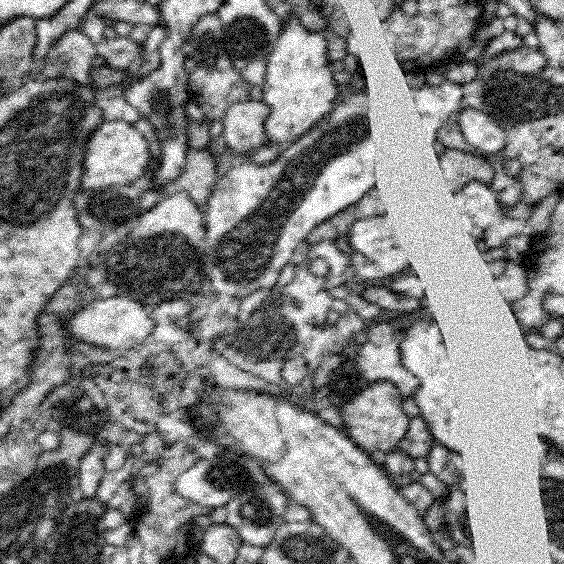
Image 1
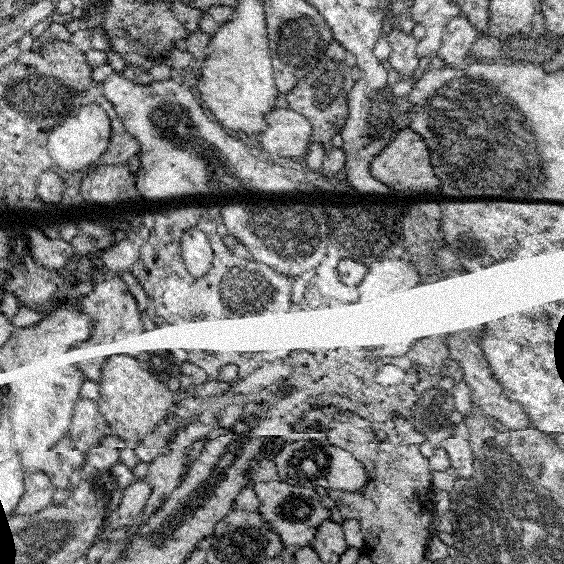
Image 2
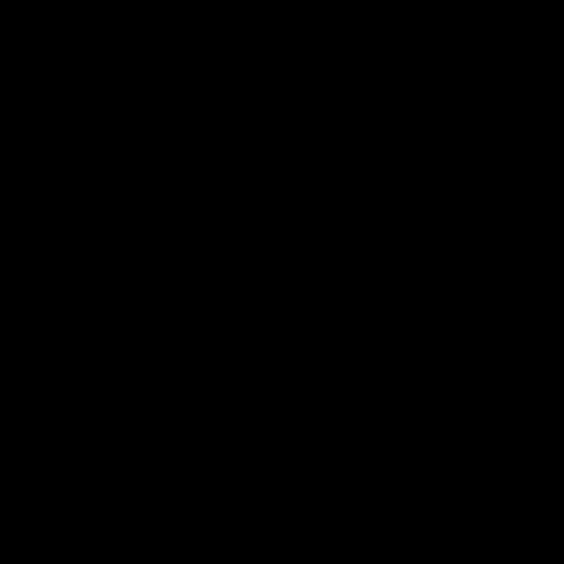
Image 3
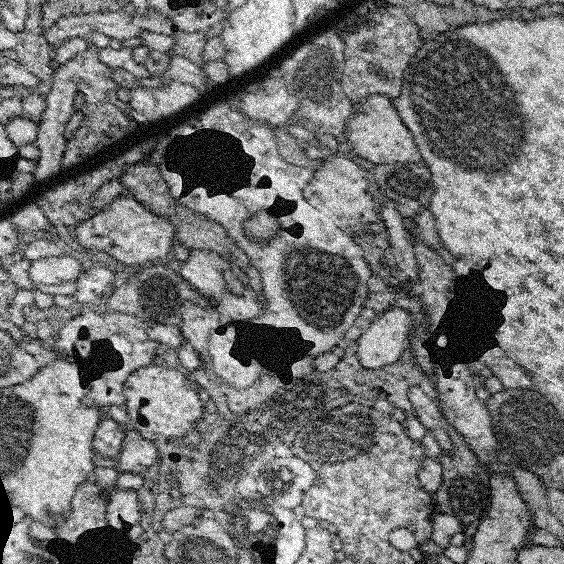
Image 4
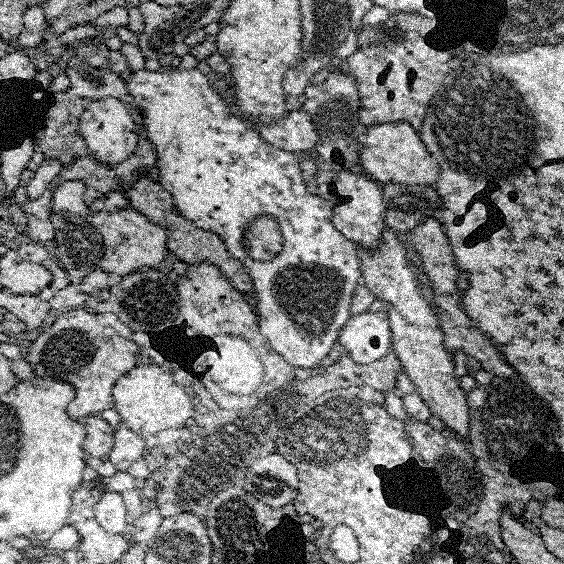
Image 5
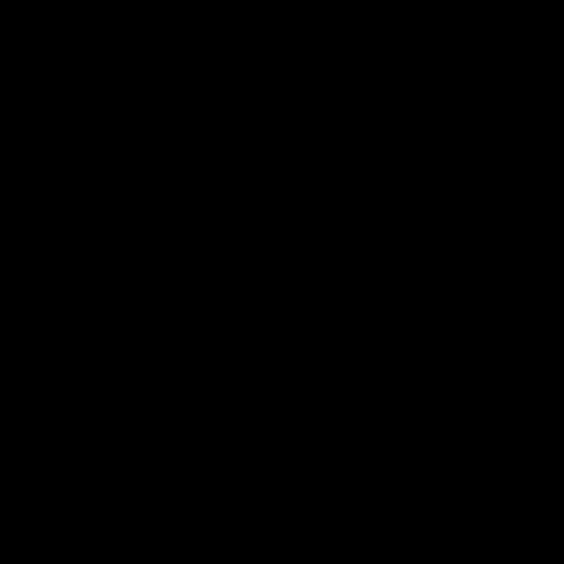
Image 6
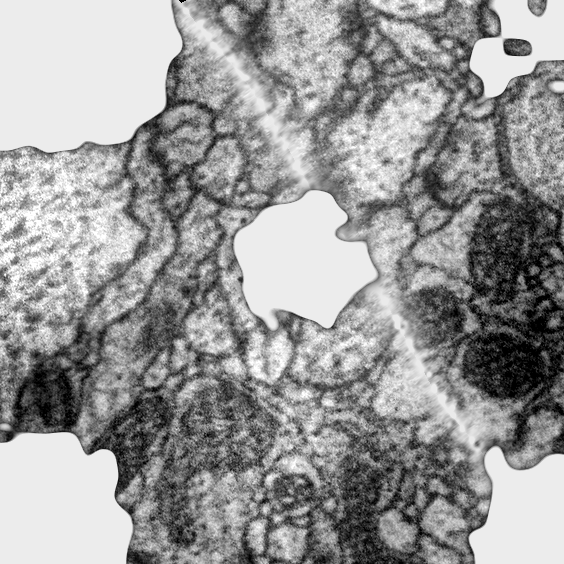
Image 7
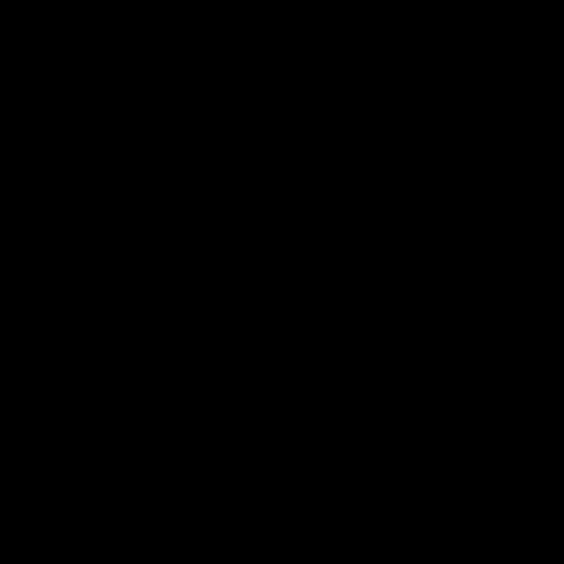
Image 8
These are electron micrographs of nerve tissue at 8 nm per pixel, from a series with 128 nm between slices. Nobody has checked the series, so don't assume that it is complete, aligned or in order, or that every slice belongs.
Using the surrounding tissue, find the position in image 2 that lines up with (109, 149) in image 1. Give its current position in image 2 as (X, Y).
(422, 152)

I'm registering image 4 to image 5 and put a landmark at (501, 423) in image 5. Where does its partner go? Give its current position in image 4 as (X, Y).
(514, 429)

